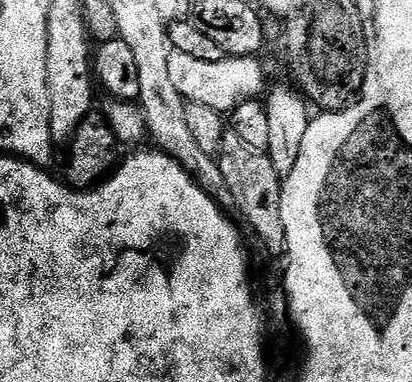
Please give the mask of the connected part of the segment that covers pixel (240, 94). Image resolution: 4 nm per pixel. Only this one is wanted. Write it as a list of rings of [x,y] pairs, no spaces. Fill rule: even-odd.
[[[172,50],[169,56],[169,77],[182,98],[187,102],[205,104],[220,112],[230,112],[248,100],[255,100],[264,93],[263,66],[258,57],[228,58],[221,60],[197,60],[186,52]]]

